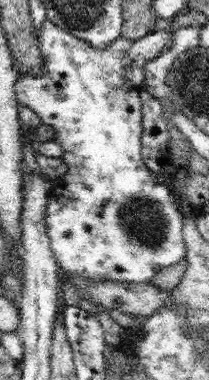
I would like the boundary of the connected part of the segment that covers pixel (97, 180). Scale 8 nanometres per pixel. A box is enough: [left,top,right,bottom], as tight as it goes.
[16,19,186,282]

